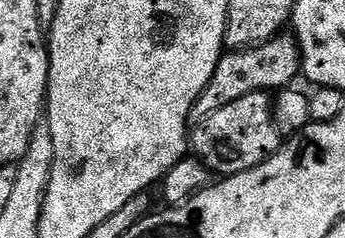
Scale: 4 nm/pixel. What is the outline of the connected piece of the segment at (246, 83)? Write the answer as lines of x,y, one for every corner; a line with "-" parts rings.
290,34
274,36
259,48
227,51
216,66
208,86
200,94
196,106
190,112
191,121
197,122
208,118
216,110
224,110
224,106
237,102
248,94
257,92
277,93
289,89
294,79
299,79
302,71
302,52
298,49
297,39

